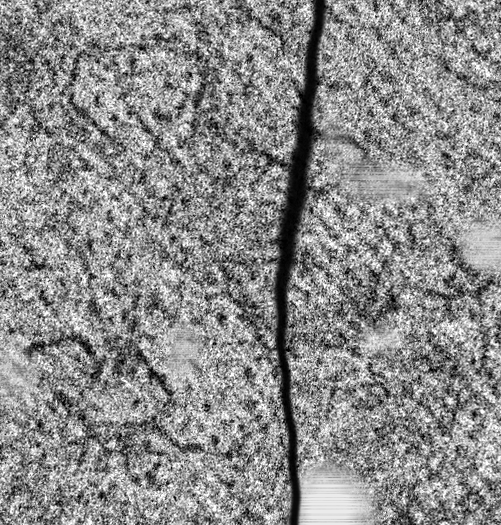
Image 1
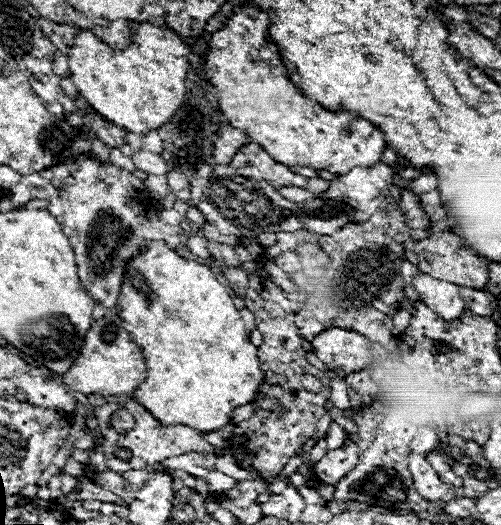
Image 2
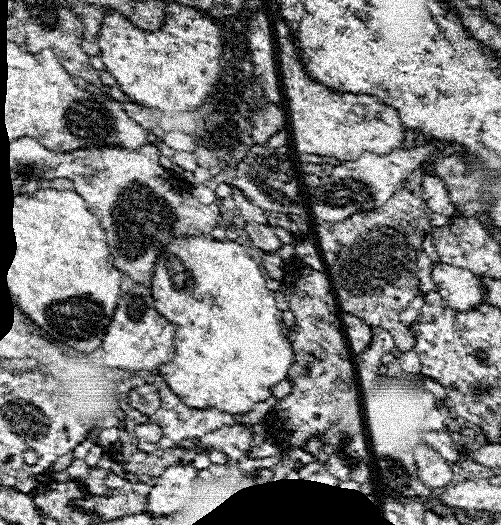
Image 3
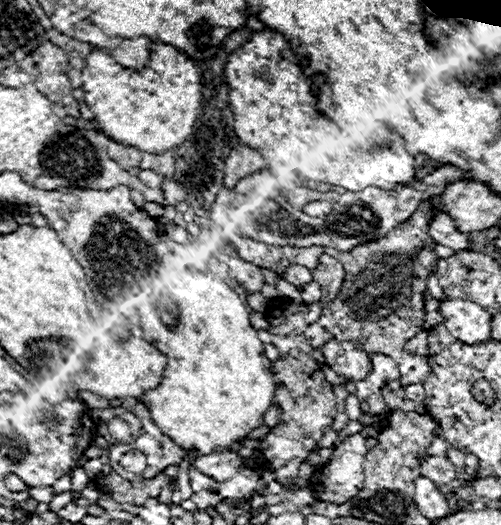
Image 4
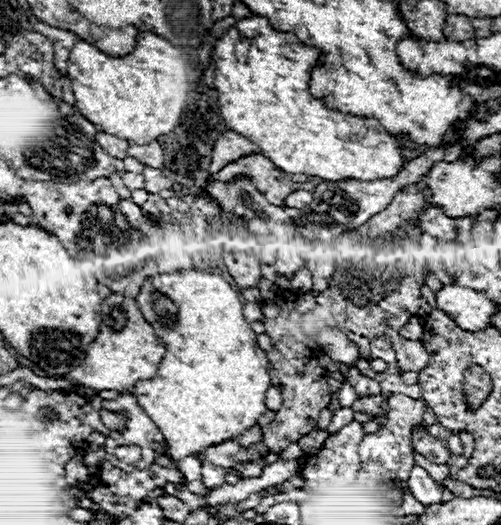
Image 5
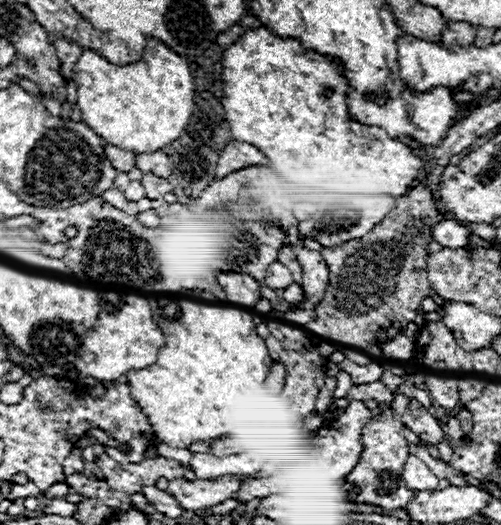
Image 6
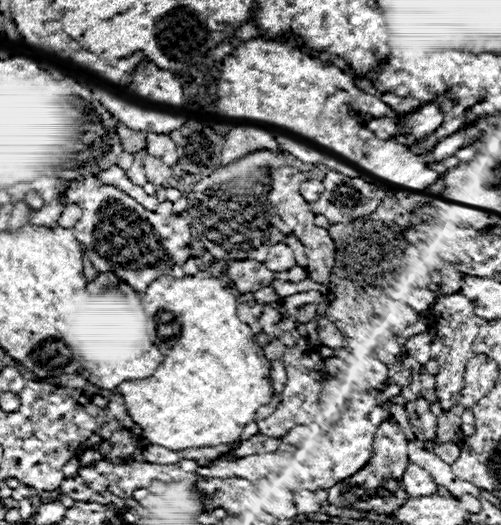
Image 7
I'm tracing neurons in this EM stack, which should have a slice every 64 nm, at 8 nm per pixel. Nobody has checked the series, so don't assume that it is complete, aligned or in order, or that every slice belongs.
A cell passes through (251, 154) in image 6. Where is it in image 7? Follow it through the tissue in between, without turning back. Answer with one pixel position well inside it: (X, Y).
(245, 139)

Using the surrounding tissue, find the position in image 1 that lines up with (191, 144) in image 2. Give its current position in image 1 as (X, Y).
(206, 169)

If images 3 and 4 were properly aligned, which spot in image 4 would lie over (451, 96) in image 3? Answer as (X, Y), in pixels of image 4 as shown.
(452, 127)

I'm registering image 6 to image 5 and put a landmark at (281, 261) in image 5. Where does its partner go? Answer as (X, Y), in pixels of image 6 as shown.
(274, 275)

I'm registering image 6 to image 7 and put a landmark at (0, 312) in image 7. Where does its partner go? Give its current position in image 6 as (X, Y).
(3, 298)

